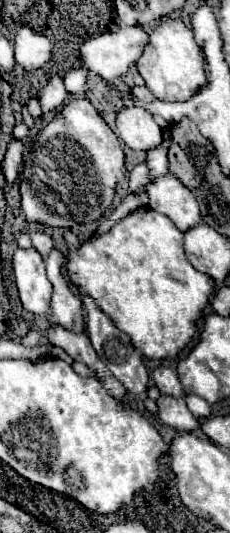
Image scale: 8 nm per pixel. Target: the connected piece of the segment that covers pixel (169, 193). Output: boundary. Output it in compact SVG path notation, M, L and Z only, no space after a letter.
M172 172L158 176L150 182L148 198L148 206L168 216L174 222L174 226L182 232L202 222L194 194Z

